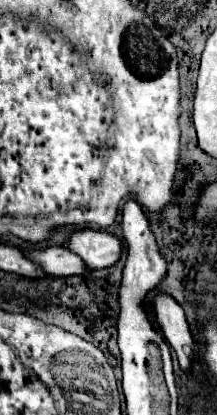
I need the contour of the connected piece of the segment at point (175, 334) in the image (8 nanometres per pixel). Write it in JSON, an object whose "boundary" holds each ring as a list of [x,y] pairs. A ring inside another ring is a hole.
{"boundary":[[[158,294],[154,298],[154,316],[156,322],[168,340],[168,344],[176,350],[178,362],[182,370],[190,370],[190,356],[194,350],[194,340],[184,316],[184,310],[176,300],[172,300],[170,294]]]}

